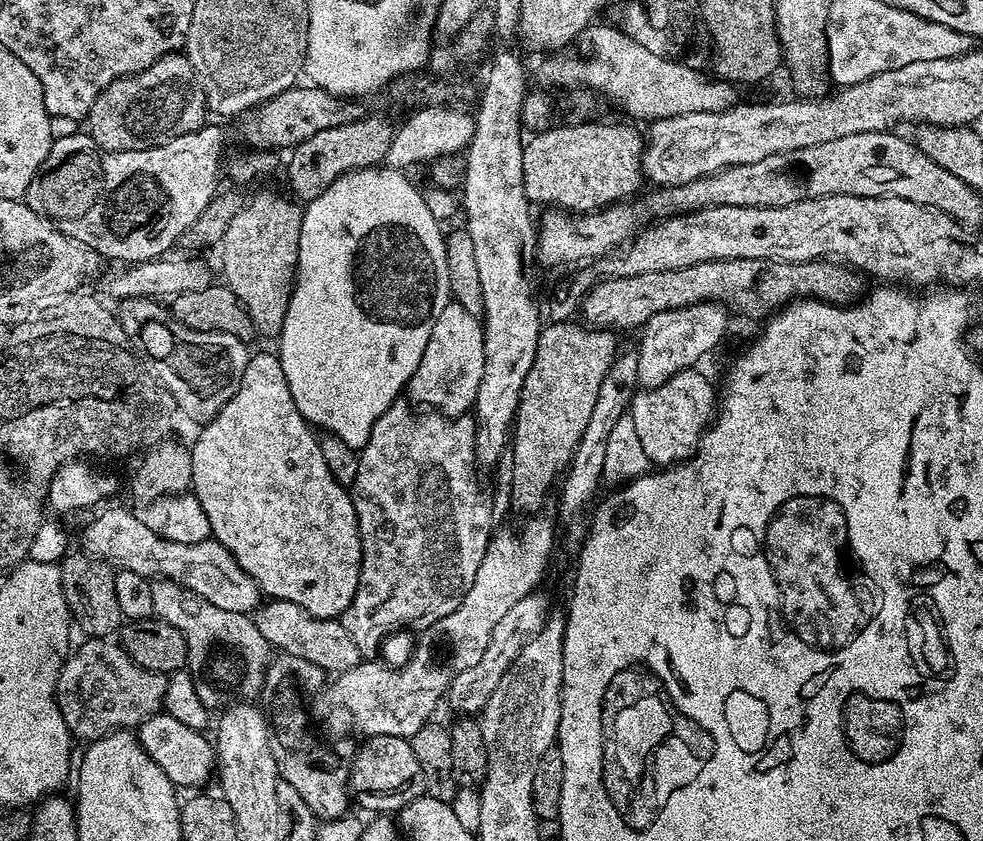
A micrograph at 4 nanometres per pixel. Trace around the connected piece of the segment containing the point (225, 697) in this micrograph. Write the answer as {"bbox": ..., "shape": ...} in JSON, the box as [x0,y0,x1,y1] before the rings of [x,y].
{"bbox":[152,580,270,705],"shape":[[[152,580],[154,590],[154,613],[159,619],[170,622],[186,638],[188,662],[186,668],[199,684],[204,705],[227,705],[229,702],[251,701],[264,690],[264,679],[270,663],[270,645],[259,633],[259,627],[251,615],[231,612],[206,602],[189,588],[173,580]]]}

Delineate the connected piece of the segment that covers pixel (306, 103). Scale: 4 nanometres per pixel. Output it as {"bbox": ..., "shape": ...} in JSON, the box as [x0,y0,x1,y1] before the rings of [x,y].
{"bbox":[243,86,362,150],"shape":[[[295,86],[257,105],[243,117],[244,132],[253,149],[291,150],[306,138],[326,130],[330,126],[342,126],[362,115],[357,101],[352,98],[335,96],[324,88]]]}

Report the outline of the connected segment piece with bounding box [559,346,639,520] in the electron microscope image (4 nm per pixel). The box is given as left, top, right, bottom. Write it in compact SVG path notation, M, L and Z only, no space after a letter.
M630 346L624 352L617 355L616 361L612 363L610 370L606 372L606 378L602 380L602 387L598 390L598 402L594 402L594 414L590 414L590 422L586 422L586 430L582 430L582 438L572 455L572 461L568 463L566 471L562 476L560 488L560 516L564 520L576 520L589 507L588 502L596 492L596 487L604 480L604 467L606 466L606 438L610 438L610 430L614 428L614 422L624 416L632 407L632 398L637 391L638 380L638 358L639 354L635 347Z

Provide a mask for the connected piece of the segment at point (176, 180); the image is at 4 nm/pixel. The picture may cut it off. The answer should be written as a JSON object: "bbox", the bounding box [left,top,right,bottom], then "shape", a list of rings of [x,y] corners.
{"bbox":[26,122,224,265],"shape":[[[212,122],[203,128],[170,142],[142,150],[111,152],[83,131],[73,136],[57,135],[52,141],[50,154],[38,170],[34,182],[30,182],[26,203],[35,212],[43,212],[55,222],[67,236],[93,248],[107,261],[124,260],[125,265],[142,263],[144,260],[159,260],[171,253],[185,232],[198,222],[202,210],[218,194],[220,184],[220,155],[224,152],[224,132]]]}

